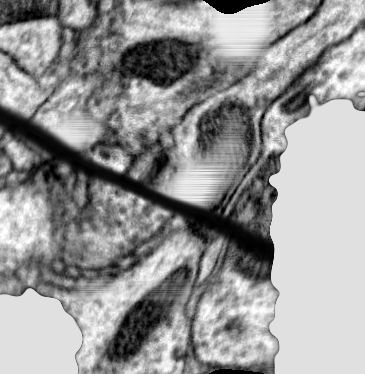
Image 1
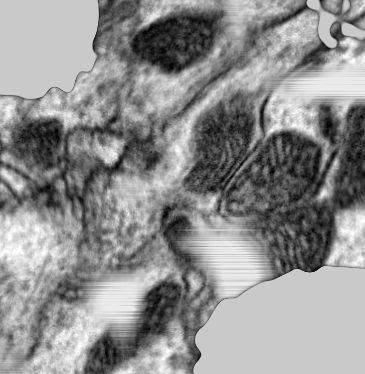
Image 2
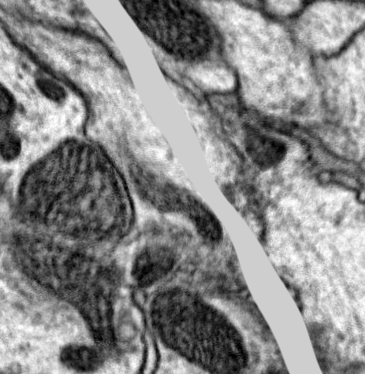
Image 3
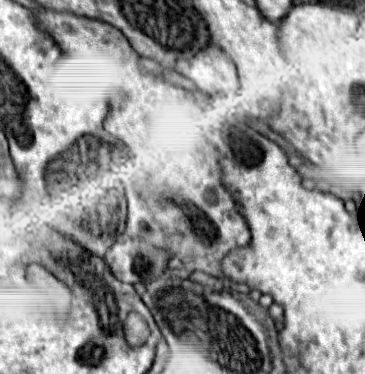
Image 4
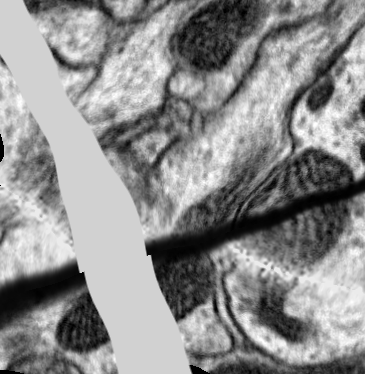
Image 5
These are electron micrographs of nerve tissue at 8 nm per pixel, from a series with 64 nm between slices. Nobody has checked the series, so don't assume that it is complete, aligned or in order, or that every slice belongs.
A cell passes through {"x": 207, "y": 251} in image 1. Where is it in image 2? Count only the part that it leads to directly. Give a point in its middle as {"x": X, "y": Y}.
{"x": 194, "y": 282}

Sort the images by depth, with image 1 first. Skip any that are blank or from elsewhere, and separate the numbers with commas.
1, 2, 5, 3, 4

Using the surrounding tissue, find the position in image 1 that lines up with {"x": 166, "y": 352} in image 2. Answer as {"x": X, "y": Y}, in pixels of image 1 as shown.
{"x": 170, "y": 346}

